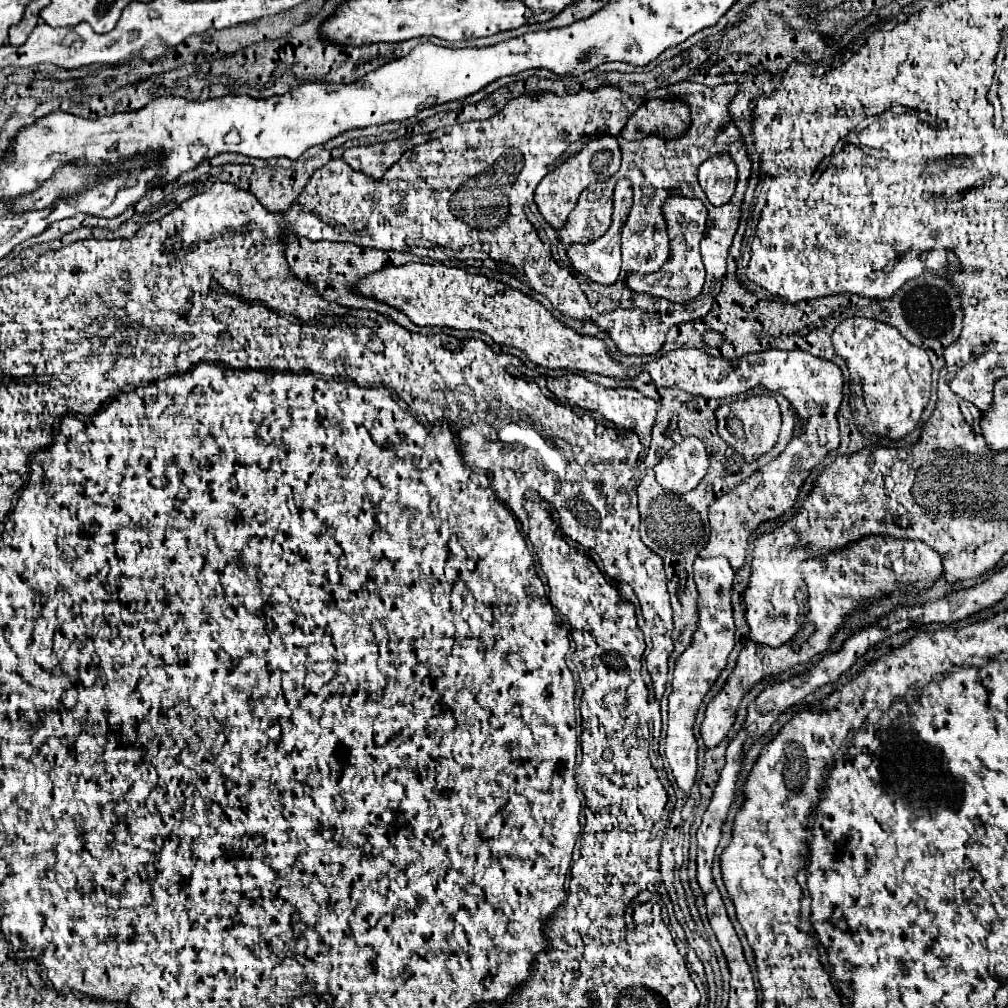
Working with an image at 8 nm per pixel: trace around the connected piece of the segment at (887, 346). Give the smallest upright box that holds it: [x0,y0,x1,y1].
[831,317,931,441]

